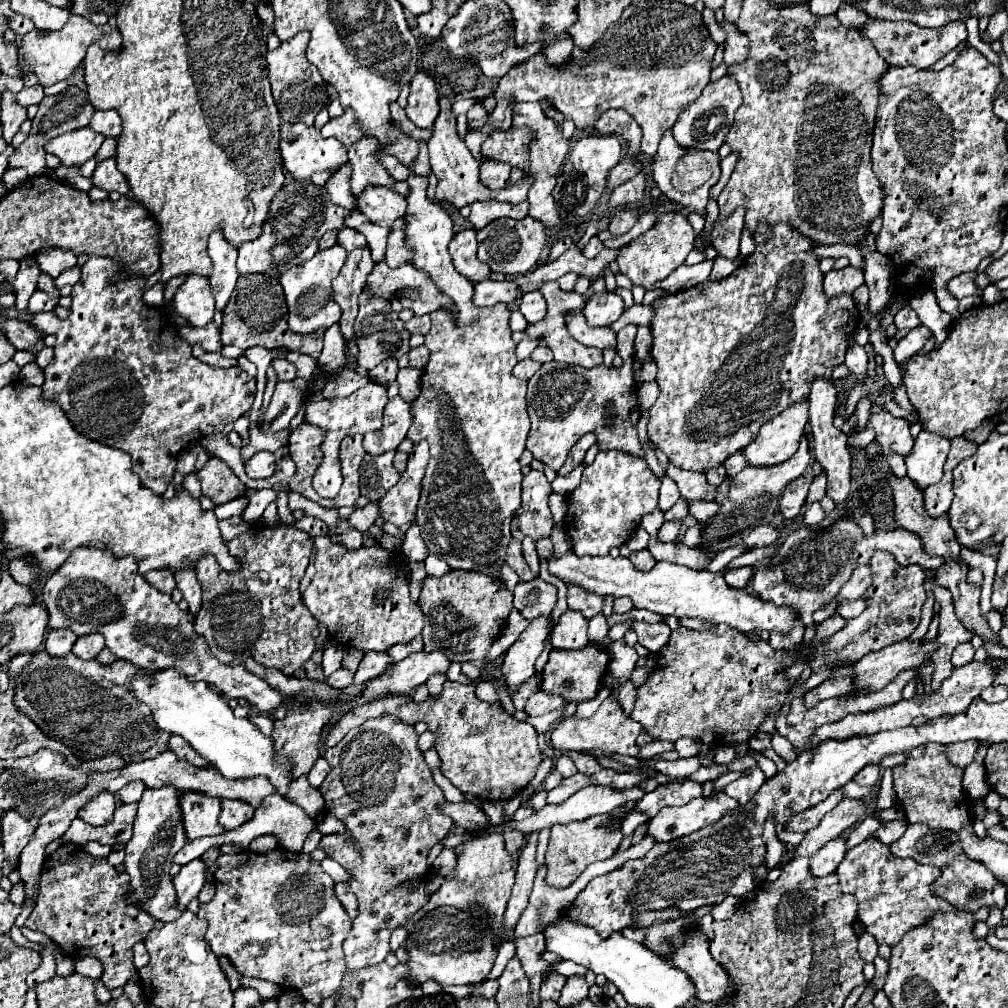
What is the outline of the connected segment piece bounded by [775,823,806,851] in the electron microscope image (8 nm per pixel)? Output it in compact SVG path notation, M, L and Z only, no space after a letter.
M776 823L775 824L775 829L776 829L776 834L779 840L788 848L785 848L786 851L788 850L794 850L799 843L803 840L805 837L805 832L803 833L792 833L792 832L787 832L784 830L781 824Z

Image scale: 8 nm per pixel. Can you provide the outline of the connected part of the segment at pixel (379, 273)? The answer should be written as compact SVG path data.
M377 262L371 270L371 282L383 282L385 286L385 300L397 296L403 308L415 312L415 316L429 314L437 308L451 308L451 300L443 296L429 276L411 264L401 264L399 268L387 268L385 262Z

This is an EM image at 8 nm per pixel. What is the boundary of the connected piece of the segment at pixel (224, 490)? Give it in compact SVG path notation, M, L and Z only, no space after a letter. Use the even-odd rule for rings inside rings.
M209 458L209 462L197 470L197 478L201 482L201 492L215 504L223 504L243 494L245 484L233 474L233 470L219 458Z

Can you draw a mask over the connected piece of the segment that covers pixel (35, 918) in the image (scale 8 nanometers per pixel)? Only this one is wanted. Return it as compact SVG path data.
M61 844L43 864L39 896L25 926L47 934L69 958L97 958L103 964L101 982L105 988L121 988L137 972L131 962L133 944L161 924L147 912L123 902L127 884L125 872L117 872L107 858L89 856L77 844Z

